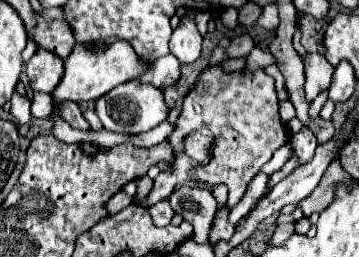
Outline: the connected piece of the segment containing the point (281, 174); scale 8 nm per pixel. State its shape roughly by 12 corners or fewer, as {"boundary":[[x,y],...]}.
{"boundary":[[292,155],[288,163],[270,177],[270,187],[288,177],[296,165],[298,157]]}

